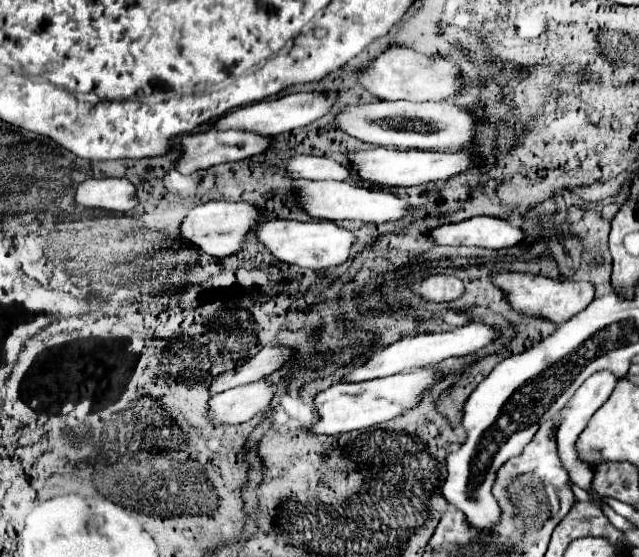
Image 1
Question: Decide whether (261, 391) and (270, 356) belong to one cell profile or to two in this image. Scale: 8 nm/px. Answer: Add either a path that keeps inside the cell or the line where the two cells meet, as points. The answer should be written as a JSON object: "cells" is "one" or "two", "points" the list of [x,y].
{"cells":"two","points":[[209,395],[225,392],[226,390],[236,388],[236,386],[251,384],[252,382],[257,382],[261,379],[268,379]]}

